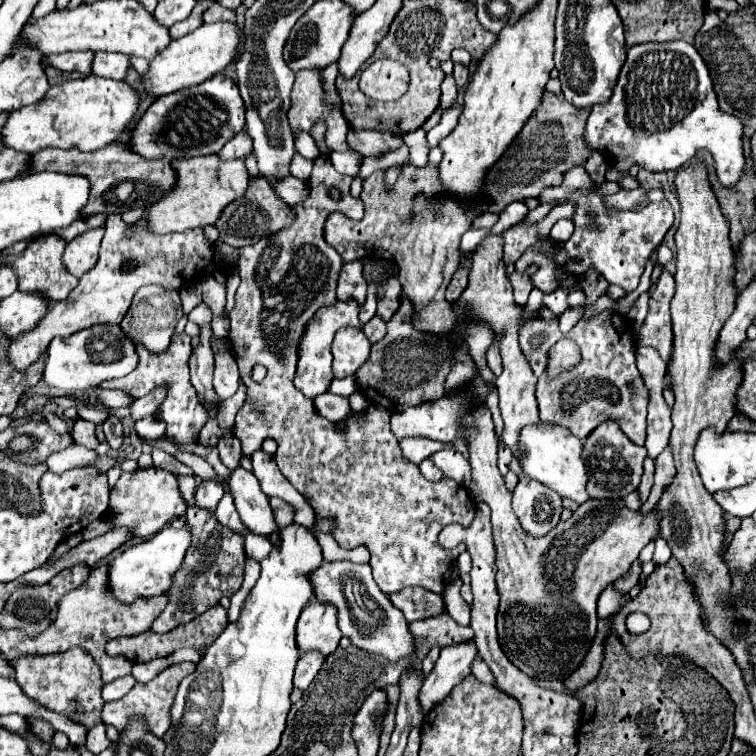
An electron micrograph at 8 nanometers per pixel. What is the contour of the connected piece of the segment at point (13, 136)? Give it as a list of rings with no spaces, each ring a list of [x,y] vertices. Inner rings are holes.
[[[98,75],[86,79],[66,81],[50,87],[44,101],[28,107],[20,107],[10,113],[4,125],[4,145],[28,155],[46,147],[70,149],[72,145],[82,151],[94,151],[116,141],[132,123],[140,109],[140,93],[126,81],[114,81]]]

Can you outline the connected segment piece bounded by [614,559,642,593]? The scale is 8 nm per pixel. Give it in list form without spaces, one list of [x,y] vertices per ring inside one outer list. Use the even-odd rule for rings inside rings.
[[[640,559],[630,567],[630,571],[628,573],[624,573],[614,585],[616,585],[616,589],[620,589],[620,591],[624,591],[624,593],[628,593],[636,583],[638,583],[638,579],[640,579],[640,573],[642,573],[642,563],[640,563]]]

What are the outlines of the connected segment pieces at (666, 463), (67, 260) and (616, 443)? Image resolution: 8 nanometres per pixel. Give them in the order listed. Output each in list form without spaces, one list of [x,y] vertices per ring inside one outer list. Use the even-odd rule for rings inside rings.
[[[666,447],[666,451],[662,451],[658,457],[656,457],[656,475],[654,475],[654,484],[652,486],[652,493],[648,497],[648,501],[643,504],[640,511],[648,513],[652,511],[652,507],[656,507],[658,499],[660,499],[660,493],[662,489],[672,481],[676,469],[674,469],[674,461],[672,461],[672,453],[670,449]]]
[[[96,227],[96,229],[88,229],[86,233],[74,237],[66,245],[62,261],[72,275],[82,277],[82,273],[86,273],[88,269],[96,265],[102,237],[104,237],[104,227]]]
[[[616,419],[602,421],[586,439],[582,457],[588,469],[588,483],[586,493],[592,499],[618,499],[632,493],[642,477],[642,465],[646,459],[646,447],[634,445],[624,431],[618,427]]]

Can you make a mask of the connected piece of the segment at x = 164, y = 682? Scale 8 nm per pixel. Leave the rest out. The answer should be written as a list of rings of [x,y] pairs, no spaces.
[[[176,663],[176,665],[170,665],[168,669],[164,669],[158,677],[154,677],[150,683],[136,683],[132,687],[132,691],[128,695],[124,695],[122,699],[118,701],[110,701],[105,703],[104,711],[102,711],[102,721],[108,723],[108,725],[114,725],[116,729],[124,729],[124,725],[128,723],[128,719],[132,715],[142,715],[146,717],[152,733],[156,735],[164,735],[170,727],[172,727],[172,721],[170,721],[170,707],[174,703],[174,697],[176,697],[176,691],[178,691],[178,685],[184,677],[188,677],[190,673],[194,673],[196,669],[196,663]]]

